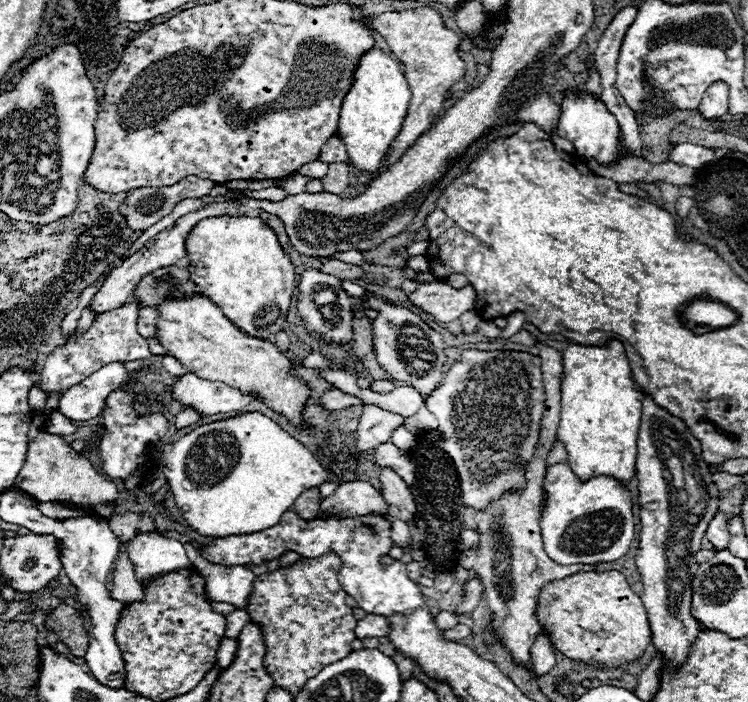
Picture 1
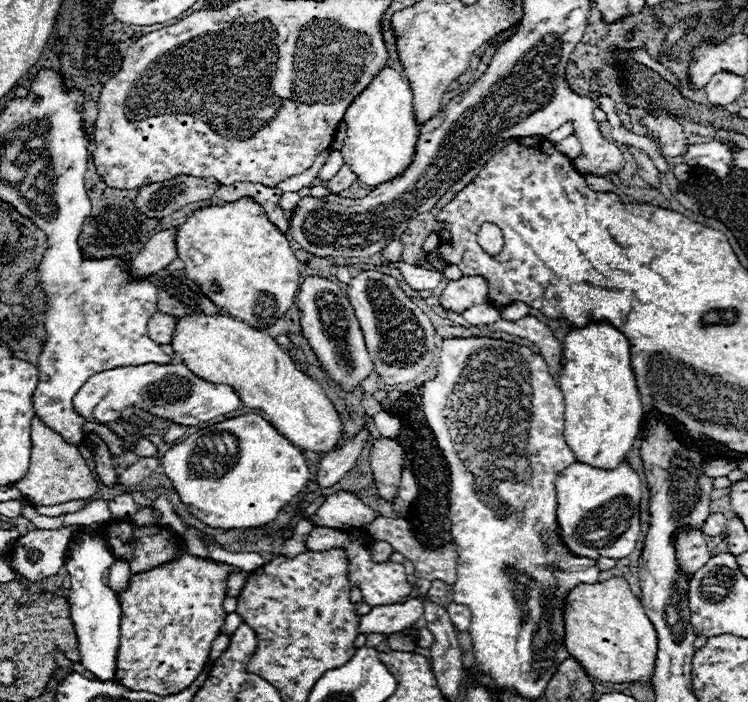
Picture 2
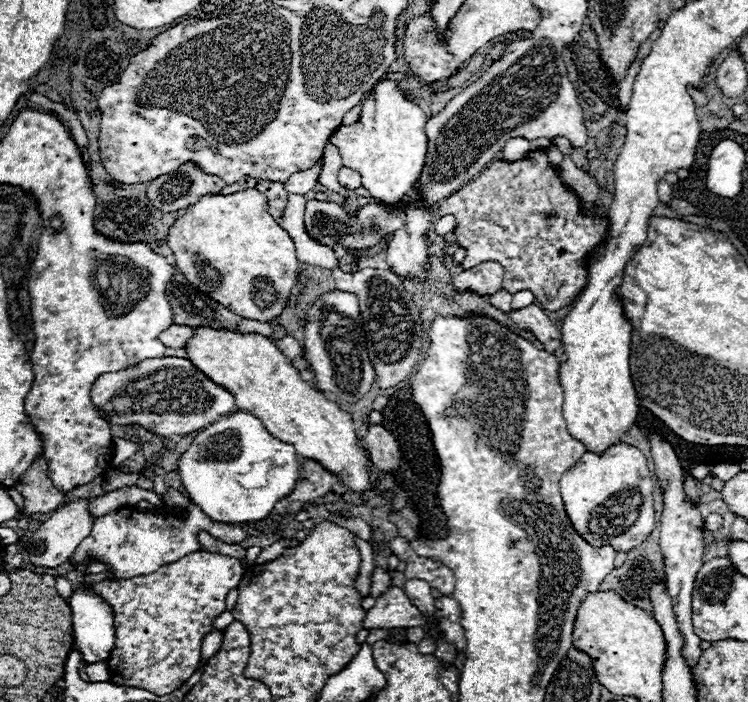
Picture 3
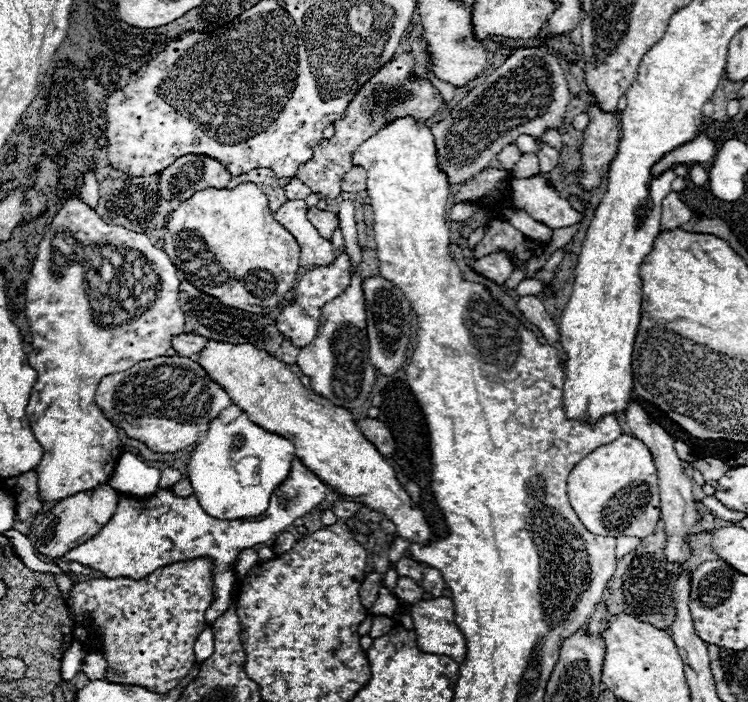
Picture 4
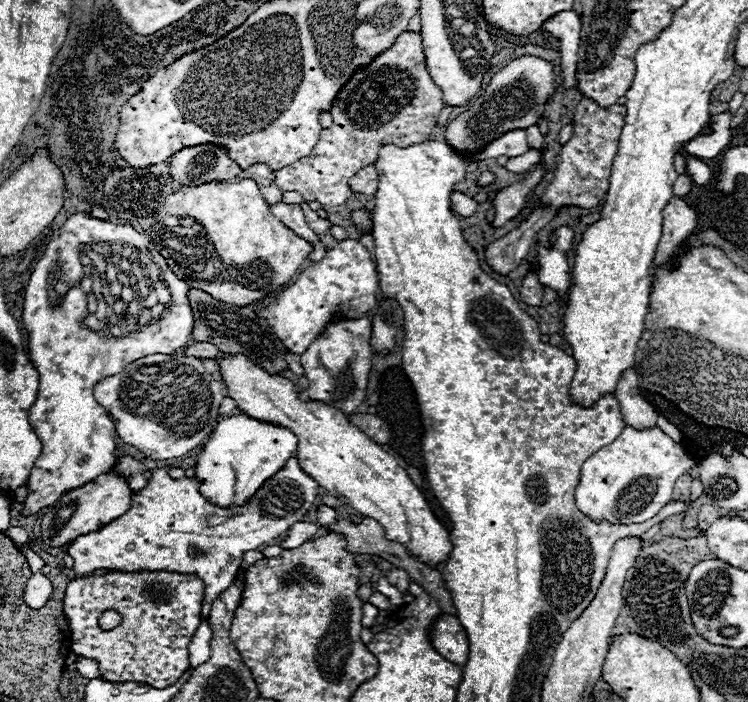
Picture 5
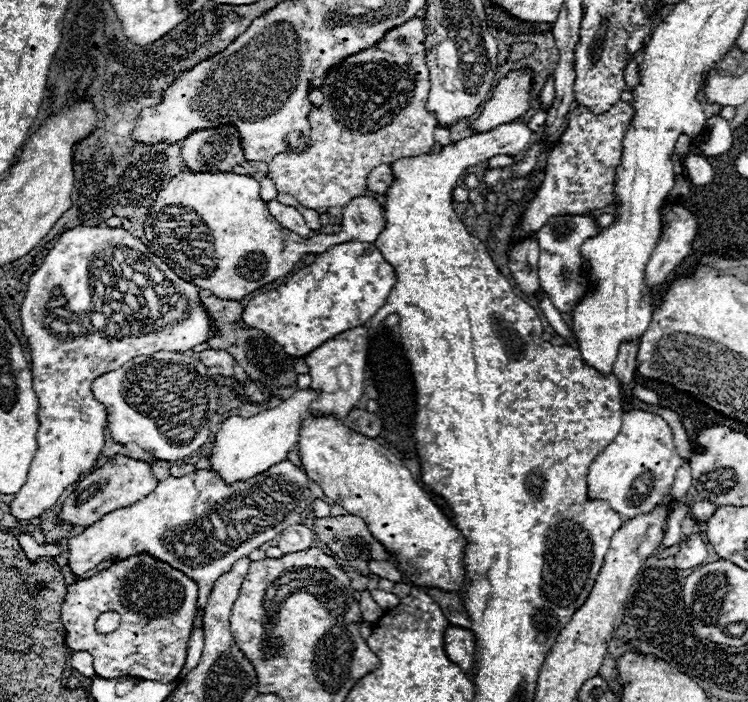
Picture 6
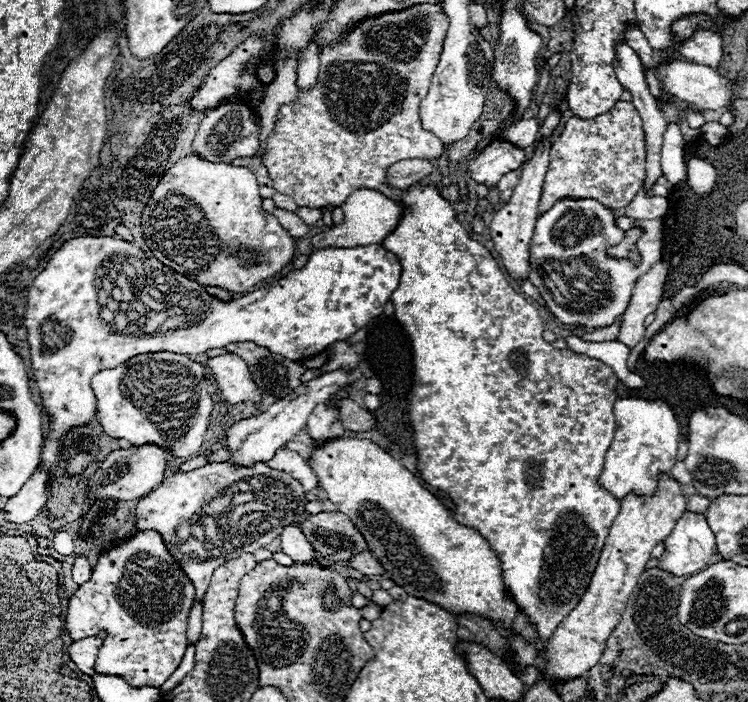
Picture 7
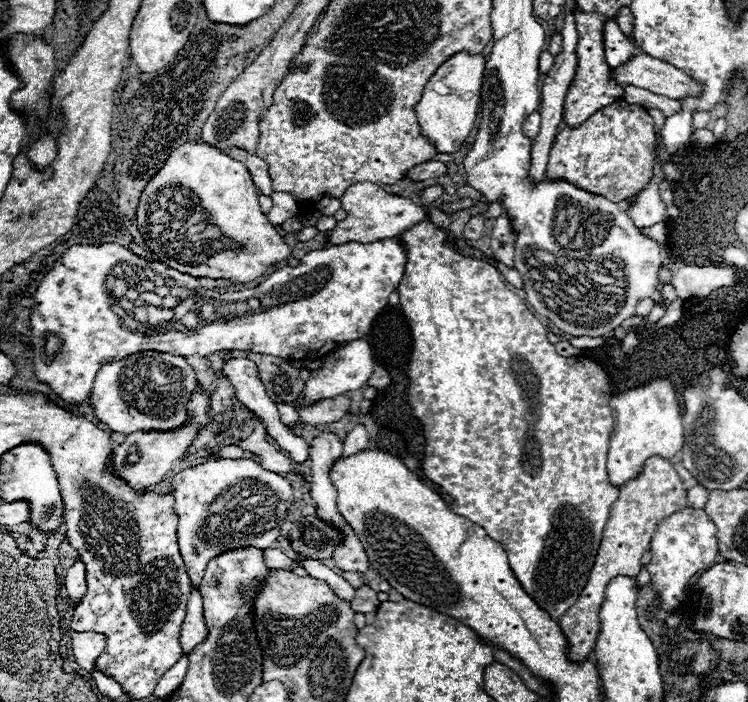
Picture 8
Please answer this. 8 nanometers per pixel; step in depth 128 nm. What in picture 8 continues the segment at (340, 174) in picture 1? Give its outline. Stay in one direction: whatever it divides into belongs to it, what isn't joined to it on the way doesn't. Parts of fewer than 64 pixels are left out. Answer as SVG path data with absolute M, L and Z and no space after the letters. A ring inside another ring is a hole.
M424 162L408 172L410 180L430 180L430 178L440 178L446 176L448 168L444 162Z

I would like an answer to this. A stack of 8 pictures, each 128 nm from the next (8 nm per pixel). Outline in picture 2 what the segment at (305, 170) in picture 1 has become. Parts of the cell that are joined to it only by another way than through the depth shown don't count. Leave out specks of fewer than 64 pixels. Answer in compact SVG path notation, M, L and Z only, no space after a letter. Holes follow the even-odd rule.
M334 150L334 154L330 154L328 156L328 160L326 160L326 164L322 166L322 170L320 170L320 174L318 174L318 178L320 180L324 180L324 182L328 182L338 170L340 170L340 166L344 164L344 160L342 160L342 154L340 154L340 150Z

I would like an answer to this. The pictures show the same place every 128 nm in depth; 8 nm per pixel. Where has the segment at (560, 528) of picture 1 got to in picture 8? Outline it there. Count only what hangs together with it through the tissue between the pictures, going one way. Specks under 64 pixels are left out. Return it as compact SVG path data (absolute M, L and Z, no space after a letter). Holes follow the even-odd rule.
M658 376L642 386L612 396L610 410L614 414L614 432L610 436L608 450L608 478L614 486L622 486L624 482L638 476L650 456L672 458L684 444L682 410L668 378Z

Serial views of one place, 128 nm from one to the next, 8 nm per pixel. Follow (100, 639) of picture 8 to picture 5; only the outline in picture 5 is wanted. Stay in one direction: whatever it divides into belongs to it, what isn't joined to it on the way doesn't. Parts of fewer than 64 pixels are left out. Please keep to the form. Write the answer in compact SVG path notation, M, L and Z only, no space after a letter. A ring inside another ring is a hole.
M107 610L99 618L99 625L103 630L111 630L121 622L120 615L114 610ZM78 658L78 660L76 660L76 670L78 670L84 678L88 678L88 680L100 678L98 664L96 664L94 660L90 660L90 658Z

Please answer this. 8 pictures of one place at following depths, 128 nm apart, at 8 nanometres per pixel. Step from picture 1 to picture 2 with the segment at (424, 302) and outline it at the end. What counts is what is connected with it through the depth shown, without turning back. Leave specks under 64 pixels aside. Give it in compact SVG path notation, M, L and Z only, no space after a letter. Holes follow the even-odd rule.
M462 276L460 280L452 280L440 296L440 304L454 312L462 312L474 304L486 304L486 302L488 302L488 280L484 276Z

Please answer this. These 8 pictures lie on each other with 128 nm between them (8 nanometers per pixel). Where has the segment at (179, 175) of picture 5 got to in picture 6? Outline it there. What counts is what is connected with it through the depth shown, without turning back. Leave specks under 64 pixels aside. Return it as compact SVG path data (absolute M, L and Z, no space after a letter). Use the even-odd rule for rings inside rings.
M236 126L194 130L184 142L184 164L192 172L224 172L244 162L244 148Z

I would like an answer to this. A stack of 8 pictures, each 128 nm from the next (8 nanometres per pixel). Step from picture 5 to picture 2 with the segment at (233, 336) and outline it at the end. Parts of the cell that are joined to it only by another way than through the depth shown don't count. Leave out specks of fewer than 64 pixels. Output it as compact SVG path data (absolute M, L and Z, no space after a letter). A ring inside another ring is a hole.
M160 270L156 274L156 286L160 294L158 310L172 316L188 314L220 314L222 310L202 294L202 290L186 276L184 270Z

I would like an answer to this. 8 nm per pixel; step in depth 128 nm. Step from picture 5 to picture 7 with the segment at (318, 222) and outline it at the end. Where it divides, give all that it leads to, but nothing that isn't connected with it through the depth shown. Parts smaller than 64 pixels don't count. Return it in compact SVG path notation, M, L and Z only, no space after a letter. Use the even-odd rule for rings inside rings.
M298 208L296 214L298 214L298 218L302 218L308 226L316 224L316 222L322 218L322 210L320 210L320 208Z

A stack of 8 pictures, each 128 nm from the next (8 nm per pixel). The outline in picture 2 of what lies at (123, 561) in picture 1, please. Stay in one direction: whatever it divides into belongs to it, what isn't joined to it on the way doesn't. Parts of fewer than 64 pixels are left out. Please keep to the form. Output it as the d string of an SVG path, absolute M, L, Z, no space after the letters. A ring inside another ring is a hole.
M114 562L114 566L108 570L108 586L114 590L114 592L120 592L126 584L128 584L128 580L132 578L132 572L130 572L130 568L128 568L128 564L124 564L124 562Z

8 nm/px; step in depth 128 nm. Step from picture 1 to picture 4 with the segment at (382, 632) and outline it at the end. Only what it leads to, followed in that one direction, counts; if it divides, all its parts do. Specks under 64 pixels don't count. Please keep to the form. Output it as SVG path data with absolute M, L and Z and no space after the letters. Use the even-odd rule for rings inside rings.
M382 586L380 590L378 590L378 598L376 598L376 602L372 604L372 608L370 608L370 612L374 614L374 616L392 616L394 614L394 610L398 608L398 600ZM442 596L412 604L412 622L420 650L444 654L458 664L464 662L466 640L454 622L452 598Z

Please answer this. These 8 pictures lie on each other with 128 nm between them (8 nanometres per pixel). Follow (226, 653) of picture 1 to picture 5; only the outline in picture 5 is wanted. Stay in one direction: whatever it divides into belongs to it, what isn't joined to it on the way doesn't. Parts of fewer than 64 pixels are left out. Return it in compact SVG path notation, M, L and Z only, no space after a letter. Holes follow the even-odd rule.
M202 620L202 624L196 630L196 636L192 636L192 642L190 642L190 668L196 668L208 660L210 636L212 636L212 632L210 632L208 624Z

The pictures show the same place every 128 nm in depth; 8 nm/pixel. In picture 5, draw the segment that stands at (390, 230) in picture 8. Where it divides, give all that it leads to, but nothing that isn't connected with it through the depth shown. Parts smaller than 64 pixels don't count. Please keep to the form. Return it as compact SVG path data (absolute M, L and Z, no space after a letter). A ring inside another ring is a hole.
M246 178L240 182L206 182L200 186L182 186L172 192L158 212L158 222L150 232L150 240L156 250L166 258L172 272L178 274L192 288L212 294L222 302L236 302L236 306L248 306L262 300L268 292L278 290L286 284L312 252L312 244L286 228L280 220L270 214L270 206L264 202L254 180ZM354 210L354 212L352 212L352 224L354 224L362 234L368 234L368 232L372 230L370 212L368 212L368 210Z

